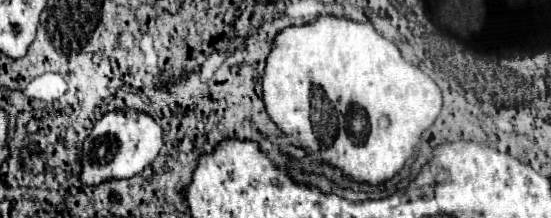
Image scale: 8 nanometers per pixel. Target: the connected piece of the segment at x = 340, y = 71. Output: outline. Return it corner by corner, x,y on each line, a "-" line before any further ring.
320,16
312,24
290,26
286,30
282,30
276,36
272,54
268,56
262,80
264,80
264,104
266,104
266,112
272,118
272,122
282,130
284,136
296,138
298,144
304,148
306,154
318,156
324,164
328,164
332,168
338,168
346,178
350,178
350,180
354,180
358,184
370,184
370,186
380,186
380,184
388,182
388,180
392,180
404,168
404,164
414,154
414,146
420,144
422,134
434,124
434,120
438,118
440,108
442,108
440,88
420,68
416,68
410,62
406,62
394,42
386,40
384,36
380,36
374,30
374,26
368,24
368,22
354,22
354,20
346,20
346,18
334,18
334,16

